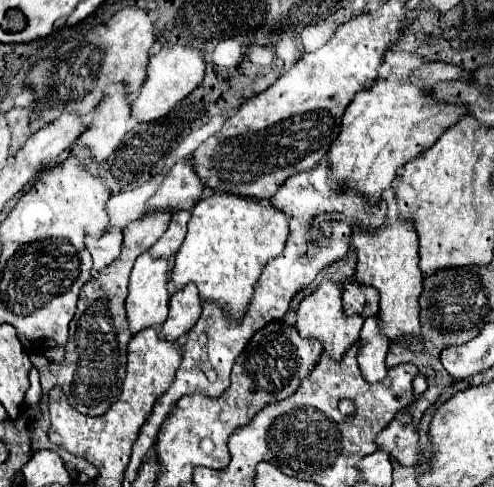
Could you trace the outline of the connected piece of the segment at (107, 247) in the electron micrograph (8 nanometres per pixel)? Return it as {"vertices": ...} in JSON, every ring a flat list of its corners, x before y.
{"vertices":[[115,227,115,229,107,229,105,235,101,237,87,237,85,245,93,257,93,265,95,269,103,269,109,263,113,263,119,257,121,251,121,243,123,243,123,229]]}

